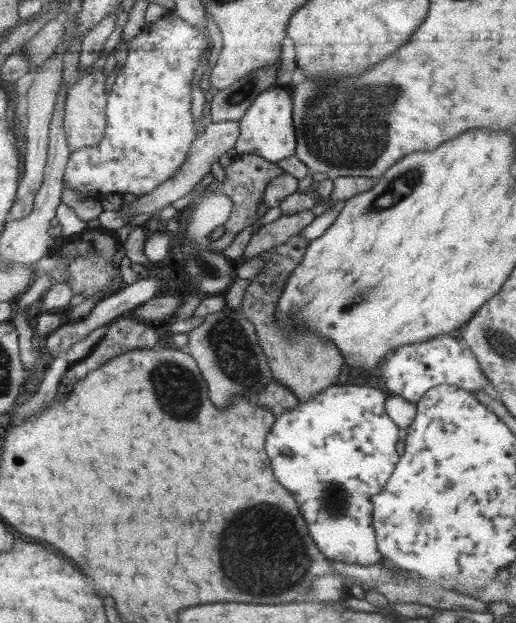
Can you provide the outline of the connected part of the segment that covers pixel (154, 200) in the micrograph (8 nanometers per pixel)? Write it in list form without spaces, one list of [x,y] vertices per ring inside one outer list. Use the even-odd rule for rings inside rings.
[[[207,120],[204,127],[204,134],[197,136],[188,150],[184,163],[180,169],[164,183],[160,184],[154,191],[139,196],[139,199],[132,203],[124,203],[121,207],[121,213],[133,213],[133,215],[142,215],[142,213],[158,214],[159,211],[168,205],[171,205],[177,199],[182,199],[190,193],[195,185],[201,183],[205,175],[211,172],[210,167],[218,162],[221,155],[235,147],[236,140],[240,135],[240,124],[238,122],[212,122]]]

